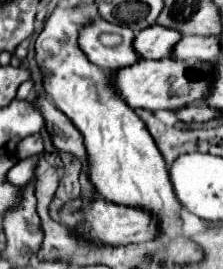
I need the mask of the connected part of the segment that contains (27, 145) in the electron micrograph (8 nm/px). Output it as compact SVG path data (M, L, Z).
M32 135L32 137L24 137L18 145L16 145L16 151L18 151L18 157L20 159L28 159L32 155L38 155L42 151L42 137L40 135Z

